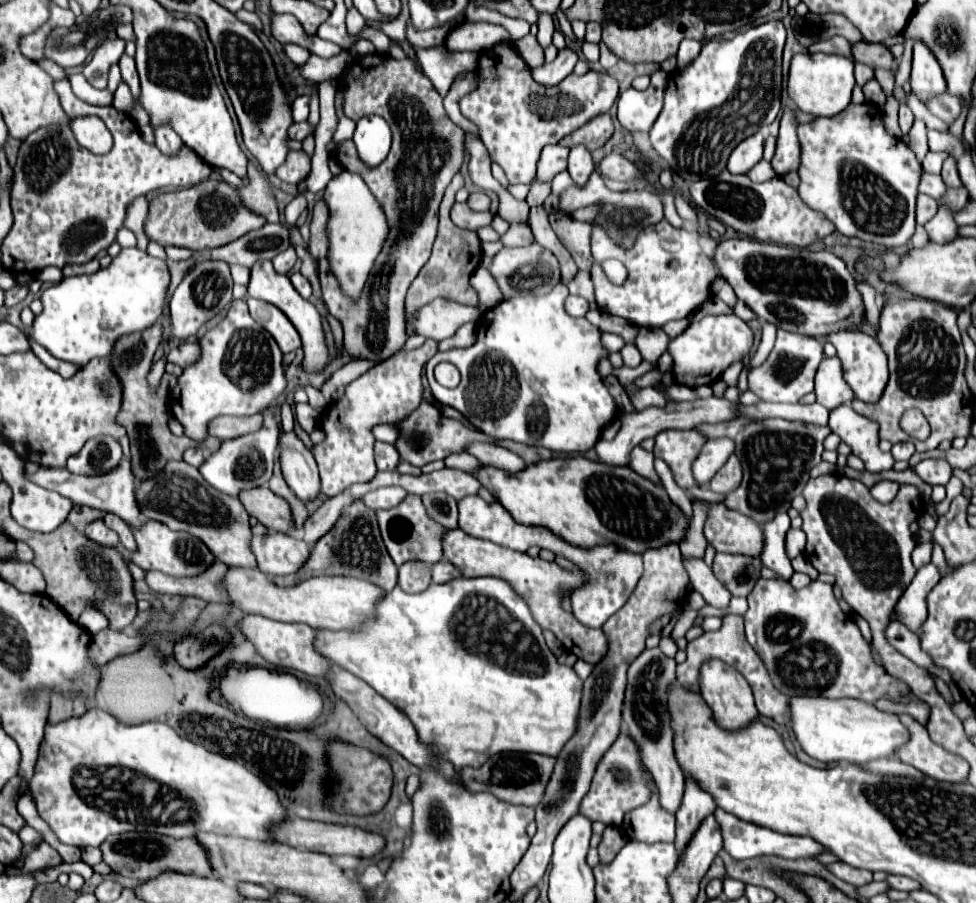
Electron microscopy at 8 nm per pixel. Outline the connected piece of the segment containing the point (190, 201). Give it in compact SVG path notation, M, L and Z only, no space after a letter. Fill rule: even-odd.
M206 180L200 186L192 186L176 192L164 192L152 198L144 232L148 240L154 240L164 248L178 246L178 248L188 248L192 252L202 252L202 250L214 250L214 246L224 246L228 242L234 242L236 238L264 224L266 218L244 206L240 192L236 188L232 188L226 182L218 186L214 180Z

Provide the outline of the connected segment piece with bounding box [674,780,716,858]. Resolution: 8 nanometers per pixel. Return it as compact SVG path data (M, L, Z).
M686 780L684 800L676 814L676 842L674 844L676 844L678 858L680 854L684 854L684 846L688 846L688 838L692 838L692 834L696 832L696 826L700 826L700 822L714 810L716 810L716 804L712 802L712 796L700 790L696 782Z

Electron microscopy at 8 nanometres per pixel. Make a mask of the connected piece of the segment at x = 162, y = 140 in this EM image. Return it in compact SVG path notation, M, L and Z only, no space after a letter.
M156 126L154 128L154 142L156 146L164 152L164 154L172 154L172 152L178 152L178 148L182 146L182 140L180 136L172 130L172 126Z

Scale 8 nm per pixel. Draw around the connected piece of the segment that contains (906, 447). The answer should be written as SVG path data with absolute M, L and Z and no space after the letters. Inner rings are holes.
M900 442L900 444L892 446L894 460L910 460L912 454L914 454L914 444L912 442Z

